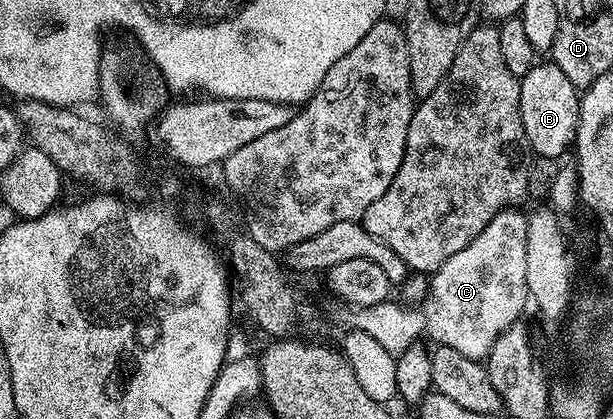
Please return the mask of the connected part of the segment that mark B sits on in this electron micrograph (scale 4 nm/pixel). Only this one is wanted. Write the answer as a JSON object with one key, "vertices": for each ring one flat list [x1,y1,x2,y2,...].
{"vertices":[[537,63,526,76,520,78,520,114,526,131,528,148,540,157,560,157,573,148,578,127,580,93,566,79,562,67,551,63]]}

